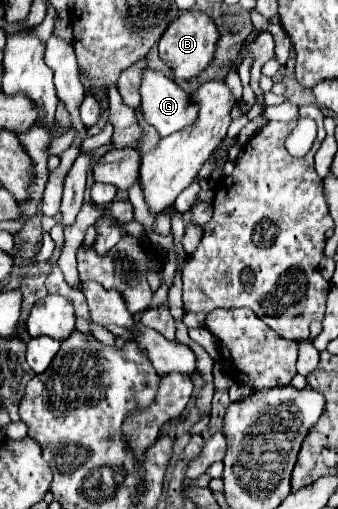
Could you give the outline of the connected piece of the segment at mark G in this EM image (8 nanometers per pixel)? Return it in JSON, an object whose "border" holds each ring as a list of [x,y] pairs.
{"border":[[[151,68],[143,74],[141,106],[145,120],[155,126],[161,136],[169,136],[197,122],[197,104],[193,104],[193,96],[171,78],[163,76],[163,72]]]}

